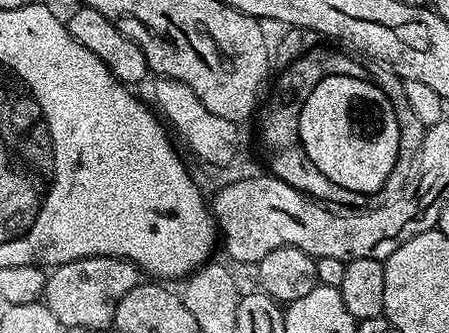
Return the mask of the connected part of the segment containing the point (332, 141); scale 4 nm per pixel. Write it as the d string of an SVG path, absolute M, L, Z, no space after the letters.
M334 75L322 78L304 101L300 138L310 163L346 191L381 192L398 159L398 122L390 99L371 80Z

